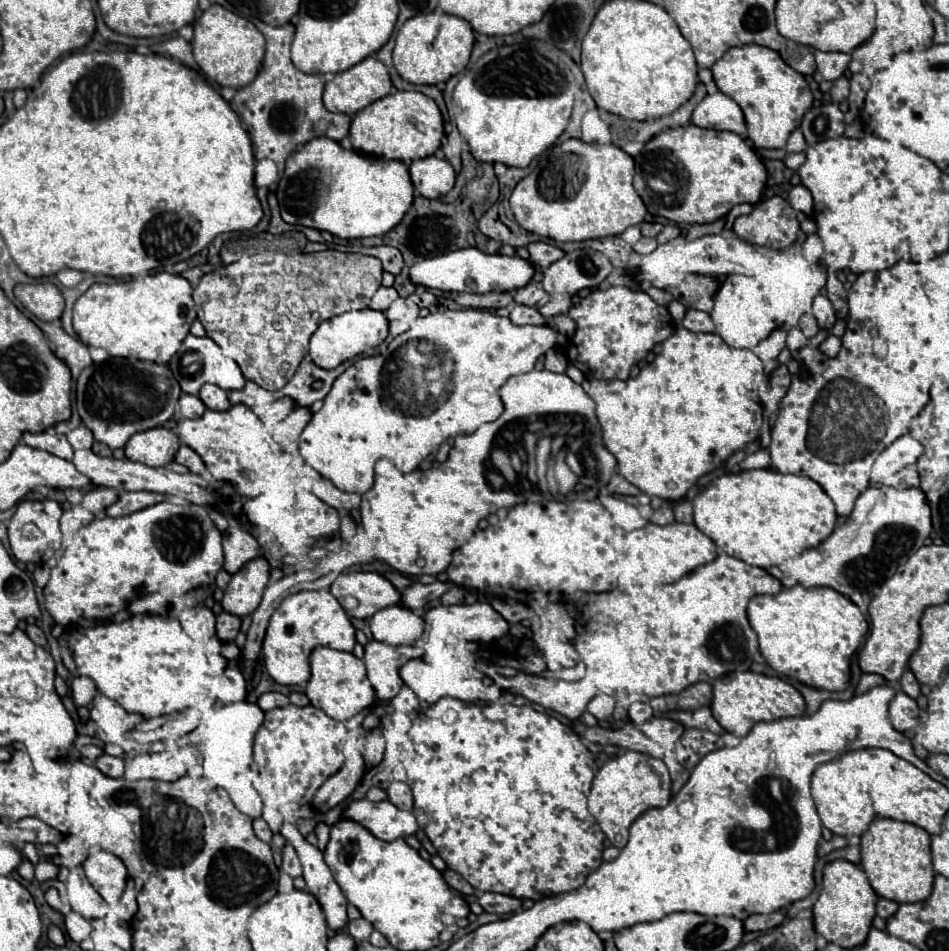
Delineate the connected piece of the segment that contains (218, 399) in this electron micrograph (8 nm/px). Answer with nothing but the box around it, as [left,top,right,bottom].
[198,384,230,410]

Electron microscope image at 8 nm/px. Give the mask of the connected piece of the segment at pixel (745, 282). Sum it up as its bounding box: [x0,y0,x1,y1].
[710,246,826,348]

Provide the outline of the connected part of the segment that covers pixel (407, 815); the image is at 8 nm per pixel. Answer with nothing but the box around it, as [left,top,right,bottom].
[342,798,418,842]

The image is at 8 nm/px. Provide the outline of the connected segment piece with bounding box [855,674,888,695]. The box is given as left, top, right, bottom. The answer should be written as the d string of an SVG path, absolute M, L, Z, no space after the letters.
M863 674L857 685L855 694L862 694L870 688L873 688L874 686L880 686L882 684L888 684L888 682L884 680L882 676L878 676L877 674Z

